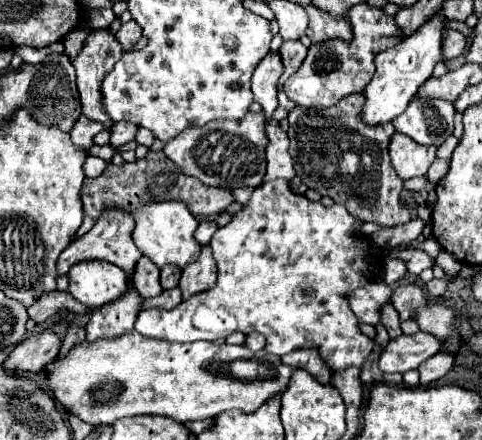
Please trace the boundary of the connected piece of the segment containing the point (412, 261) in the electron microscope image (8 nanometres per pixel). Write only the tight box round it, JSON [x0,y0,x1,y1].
[389,250,435,276]

